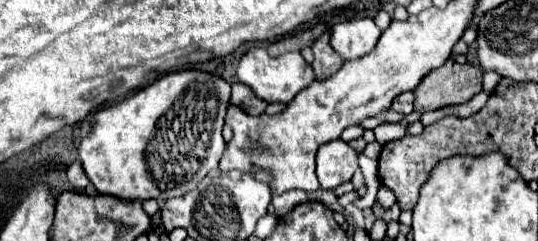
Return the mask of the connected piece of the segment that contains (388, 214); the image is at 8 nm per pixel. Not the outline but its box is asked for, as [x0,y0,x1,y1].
[373,203,401,223]

